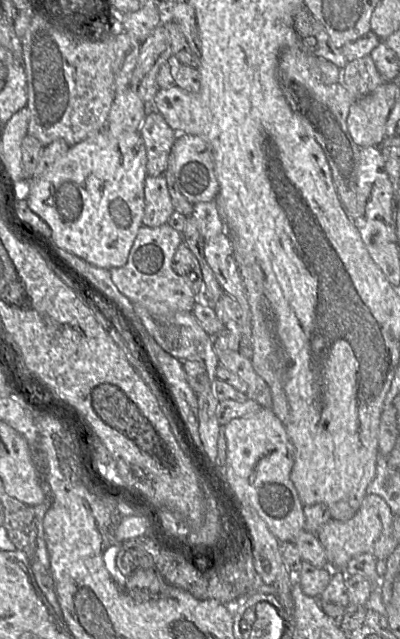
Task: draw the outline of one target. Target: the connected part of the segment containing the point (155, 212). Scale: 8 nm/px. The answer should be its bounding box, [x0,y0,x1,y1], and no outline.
[142,175,175,227]

